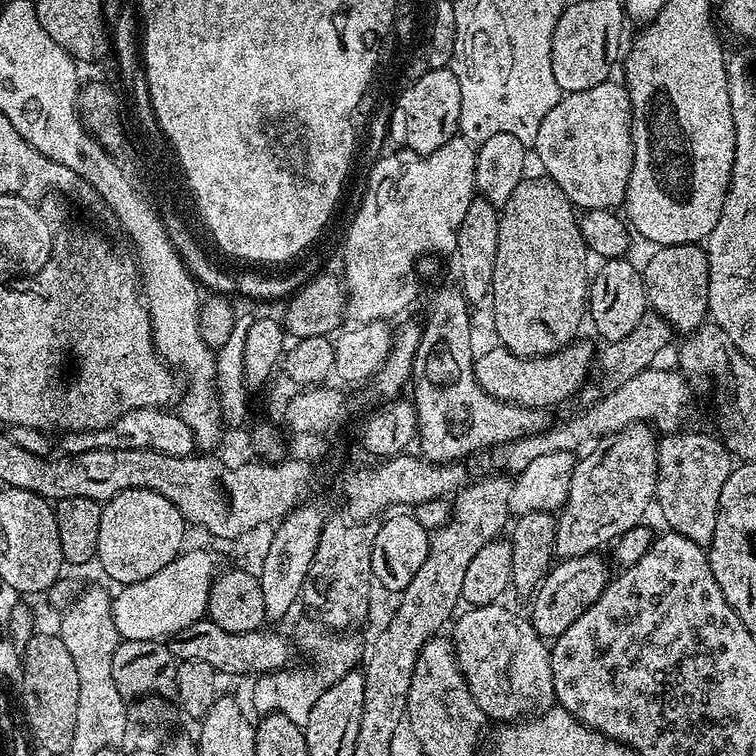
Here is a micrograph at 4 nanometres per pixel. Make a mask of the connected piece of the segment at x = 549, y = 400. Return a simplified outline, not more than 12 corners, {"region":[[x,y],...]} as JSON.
{"region":[[573,342],[549,356],[503,346],[474,360],[494,398],[523,408],[568,400],[594,368]]}

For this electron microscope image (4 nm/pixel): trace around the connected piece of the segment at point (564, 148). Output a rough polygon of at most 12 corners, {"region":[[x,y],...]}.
{"region":[[628,89],[561,95],[534,156],[577,209],[623,205]]}

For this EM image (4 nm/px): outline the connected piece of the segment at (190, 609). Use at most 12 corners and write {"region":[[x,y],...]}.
{"region":[[200,548],[112,596],[123,639],[205,619],[218,567]]}

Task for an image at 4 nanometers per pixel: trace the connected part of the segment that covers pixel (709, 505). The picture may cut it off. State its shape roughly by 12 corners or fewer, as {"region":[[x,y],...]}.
{"region":[[659,437],[655,507],[707,546],[734,457],[723,439]]}

